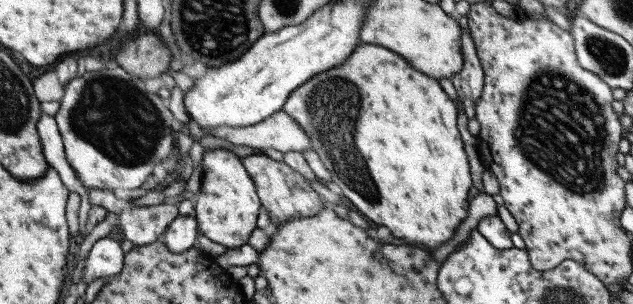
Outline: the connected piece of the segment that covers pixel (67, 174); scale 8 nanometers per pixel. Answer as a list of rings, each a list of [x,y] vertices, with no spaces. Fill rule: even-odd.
[[[42,114],[36,122],[36,132],[40,136],[40,144],[42,144],[42,152],[46,162],[50,164],[50,168],[56,170],[56,174],[60,176],[62,184],[70,190],[76,192],[80,196],[80,210],[78,210],[78,234],[84,240],[88,236],[88,228],[86,228],[86,218],[88,218],[88,210],[90,210],[90,202],[88,202],[88,192],[86,186],[80,182],[80,178],[76,176],[76,172],[72,170],[72,166],[66,160],[64,154],[64,142],[62,136],[58,132],[56,120],[54,116],[46,116]]]

